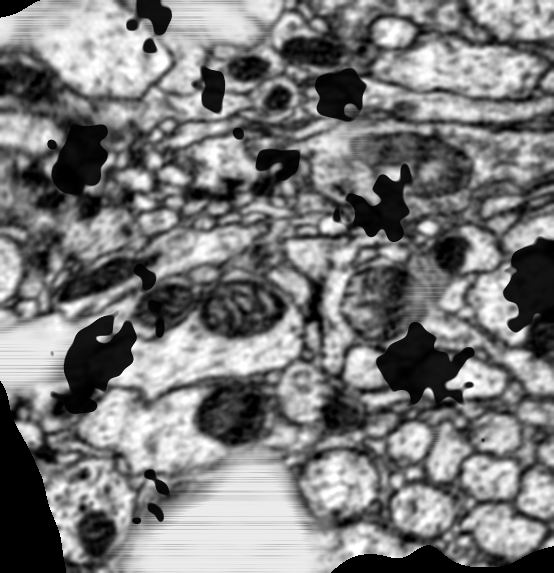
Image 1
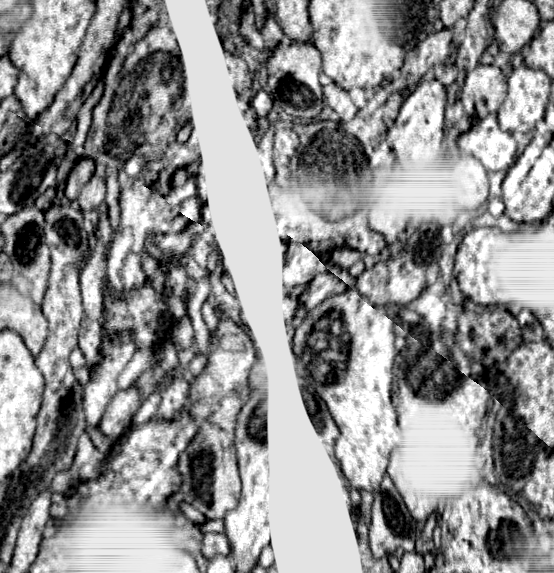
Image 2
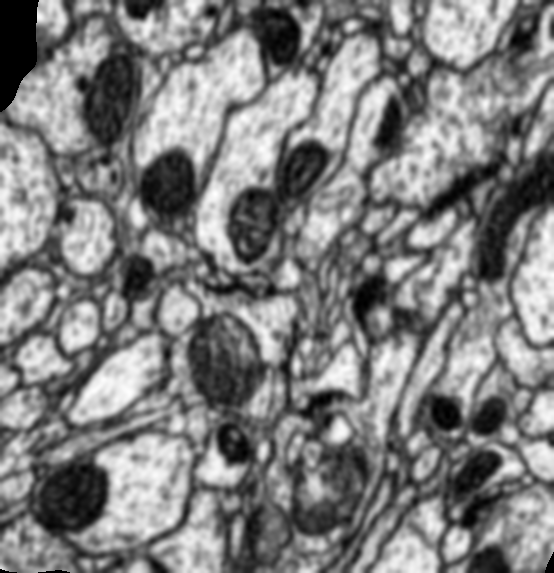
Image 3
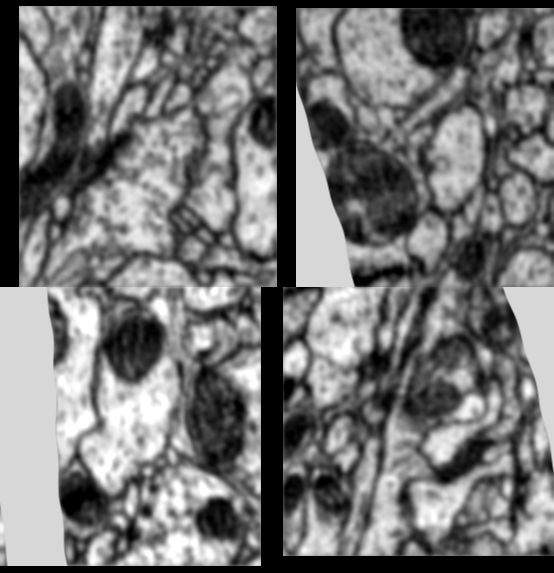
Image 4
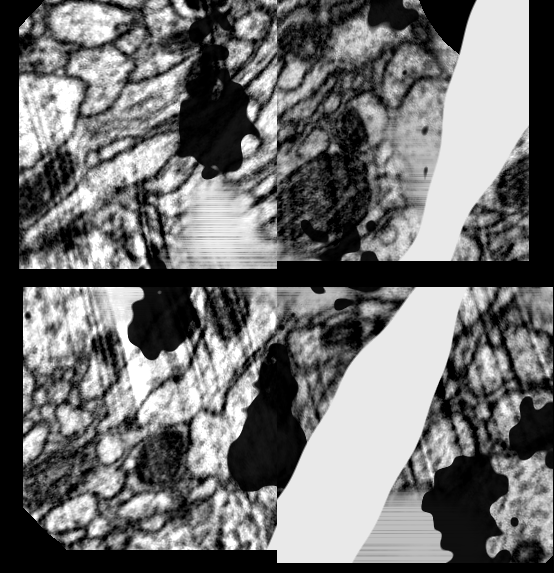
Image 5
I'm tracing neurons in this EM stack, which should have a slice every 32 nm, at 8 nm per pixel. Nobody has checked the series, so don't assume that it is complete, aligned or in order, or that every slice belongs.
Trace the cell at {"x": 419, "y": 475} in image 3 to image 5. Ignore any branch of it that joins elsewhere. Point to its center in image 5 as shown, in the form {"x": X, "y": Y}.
{"x": 256, "y": 26}

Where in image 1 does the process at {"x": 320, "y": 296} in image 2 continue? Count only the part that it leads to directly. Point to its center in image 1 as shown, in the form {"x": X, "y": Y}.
{"x": 300, "y": 291}

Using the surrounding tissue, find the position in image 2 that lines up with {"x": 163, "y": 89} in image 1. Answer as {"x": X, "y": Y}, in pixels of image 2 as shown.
{"x": 40, "y": 352}

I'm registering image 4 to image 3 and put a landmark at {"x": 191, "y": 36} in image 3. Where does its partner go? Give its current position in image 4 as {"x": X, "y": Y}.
{"x": 157, "y": 484}

